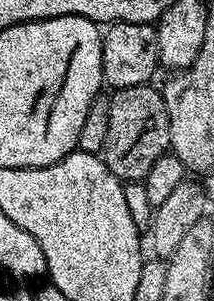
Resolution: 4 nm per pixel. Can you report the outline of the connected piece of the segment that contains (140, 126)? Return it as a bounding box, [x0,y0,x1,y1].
[101,86,170,183]

